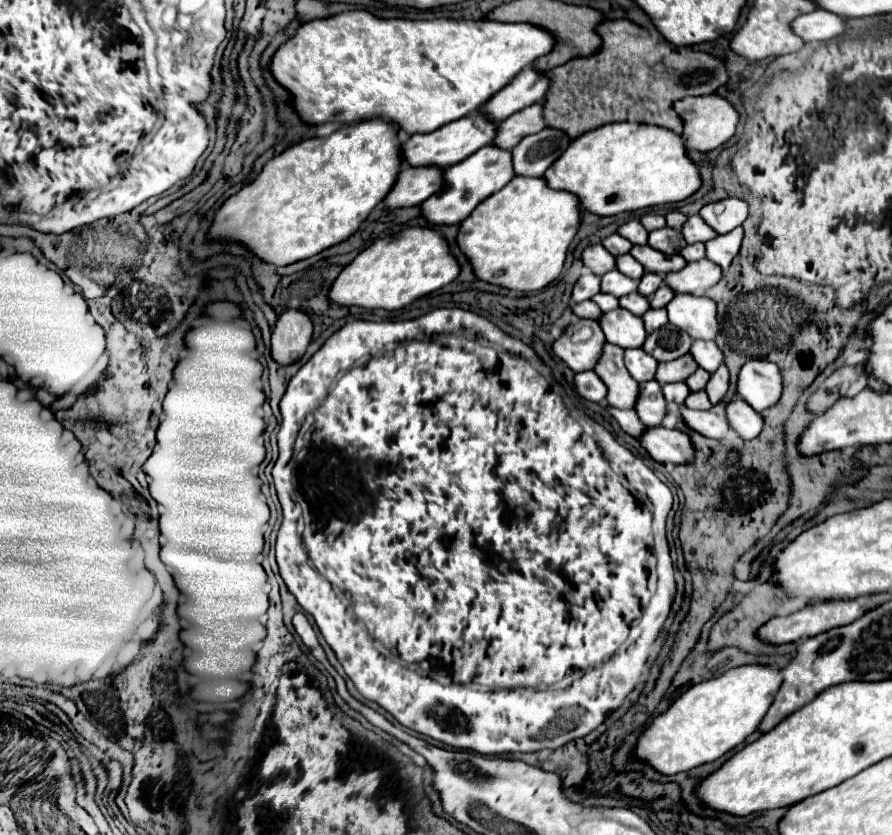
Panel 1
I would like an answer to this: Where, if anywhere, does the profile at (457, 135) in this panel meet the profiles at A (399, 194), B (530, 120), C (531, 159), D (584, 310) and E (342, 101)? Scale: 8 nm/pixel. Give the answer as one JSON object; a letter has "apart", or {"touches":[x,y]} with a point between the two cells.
{"A":{"touches":[421,167]},"B":{"touches":[494,134]},"C":"apart","D":"apart","E":{"touches":[445,124]}}

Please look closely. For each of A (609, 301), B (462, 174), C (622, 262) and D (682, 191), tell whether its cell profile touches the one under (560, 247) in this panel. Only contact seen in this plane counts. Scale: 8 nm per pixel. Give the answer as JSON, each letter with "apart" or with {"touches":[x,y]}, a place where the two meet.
{"A":"apart","B":{"touches":[487,197]},"C":"apart","D":{"touches":[564,190]}}

